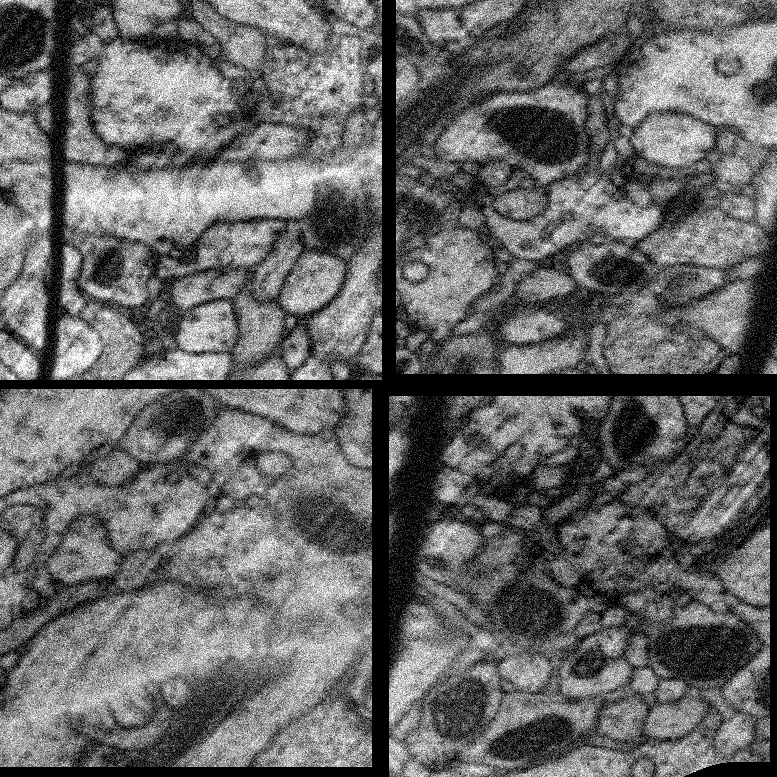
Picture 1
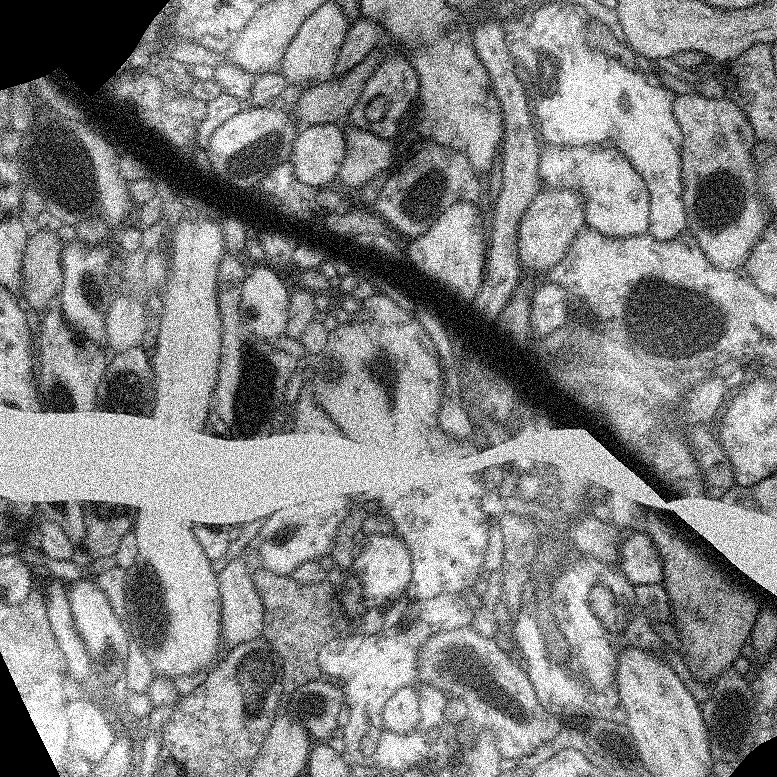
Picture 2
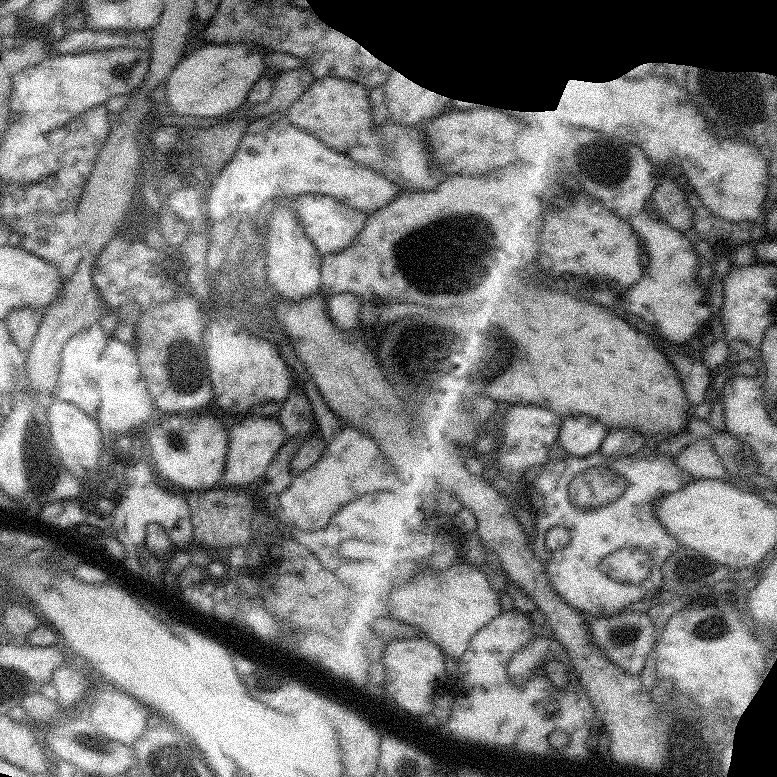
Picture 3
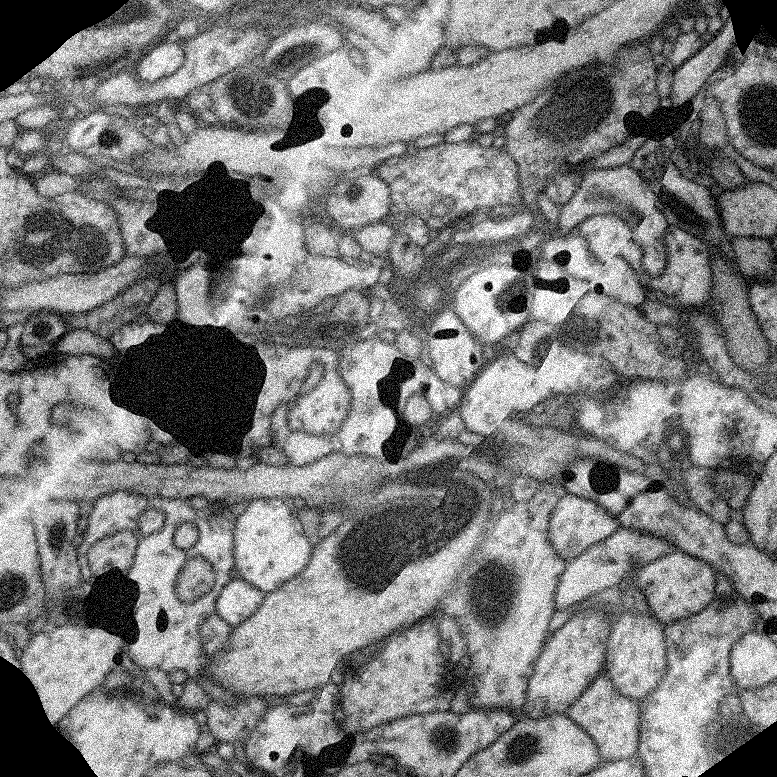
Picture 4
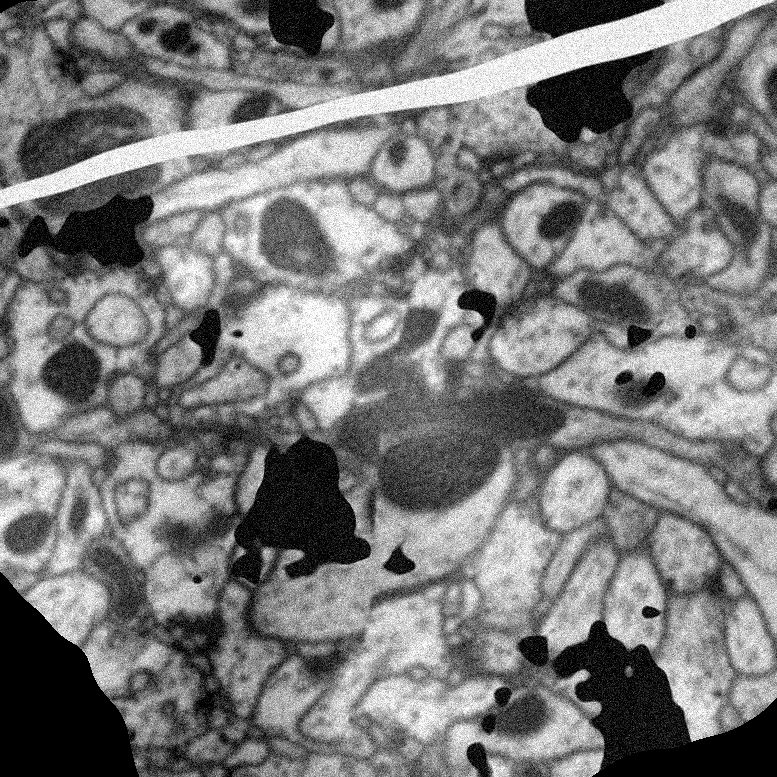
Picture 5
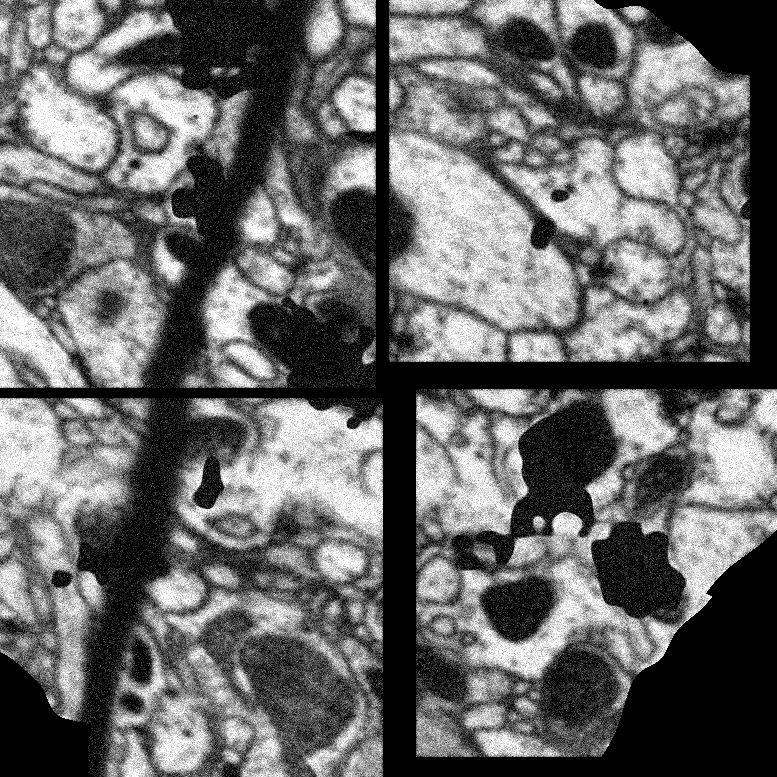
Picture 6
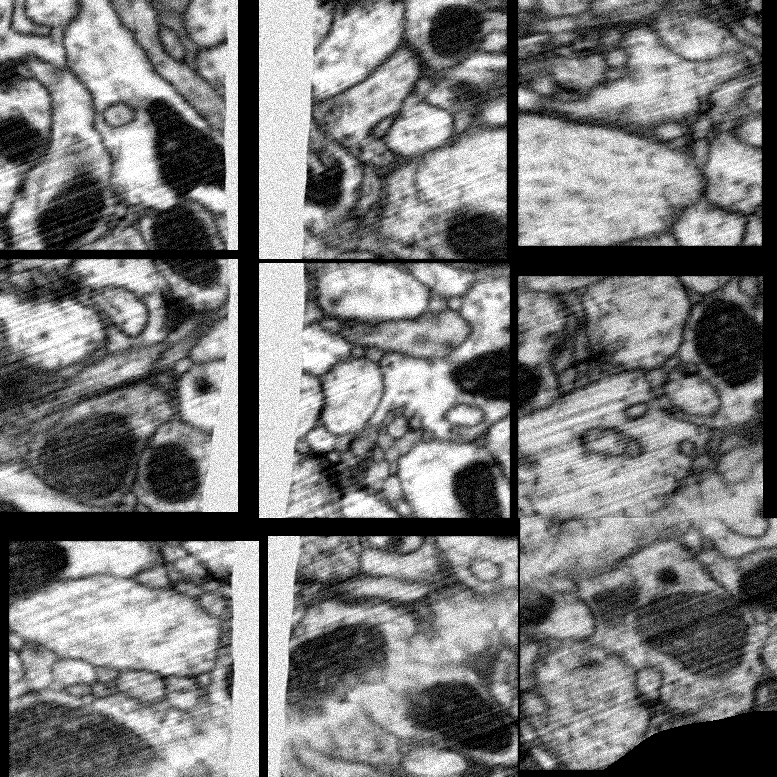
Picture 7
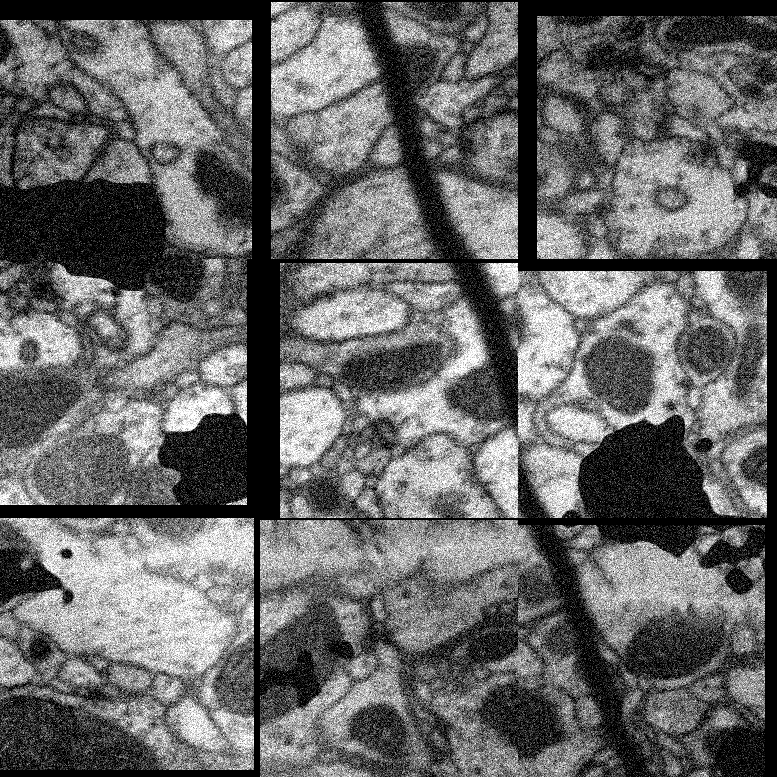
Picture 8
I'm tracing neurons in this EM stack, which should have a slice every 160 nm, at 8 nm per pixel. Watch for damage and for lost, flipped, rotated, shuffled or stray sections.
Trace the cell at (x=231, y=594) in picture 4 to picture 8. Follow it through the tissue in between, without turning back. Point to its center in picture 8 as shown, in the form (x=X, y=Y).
(x=592, y=287)

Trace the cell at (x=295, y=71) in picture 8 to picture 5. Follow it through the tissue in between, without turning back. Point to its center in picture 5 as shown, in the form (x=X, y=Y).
(x=633, y=620)

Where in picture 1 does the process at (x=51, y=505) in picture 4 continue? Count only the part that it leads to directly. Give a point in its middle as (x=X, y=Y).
(x=541, y=131)

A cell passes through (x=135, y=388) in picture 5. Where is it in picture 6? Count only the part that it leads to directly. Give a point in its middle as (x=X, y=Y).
(x=523, y=550)

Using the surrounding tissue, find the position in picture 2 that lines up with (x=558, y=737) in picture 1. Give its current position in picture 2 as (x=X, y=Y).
(x=42, y=341)

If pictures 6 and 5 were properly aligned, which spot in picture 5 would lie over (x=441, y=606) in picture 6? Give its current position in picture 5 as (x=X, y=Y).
(x=99, y=308)

